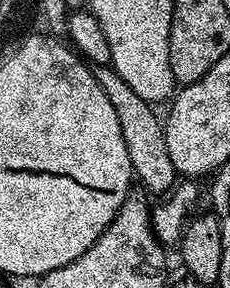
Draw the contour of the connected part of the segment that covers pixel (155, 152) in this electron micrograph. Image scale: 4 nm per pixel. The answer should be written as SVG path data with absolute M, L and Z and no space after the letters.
M94 66L94 79L105 92L109 99L109 104L113 105L113 110L117 113L117 120L121 125L121 136L124 137L125 148L128 149L129 160L132 173L136 179L141 180L145 186L144 191L150 195L159 194L165 196L174 189L178 174L173 168L173 162L169 157L169 150L165 145L164 123L162 119L155 114L156 110L152 103L141 99L133 88L126 84L121 76L117 75L115 69L110 66Z

